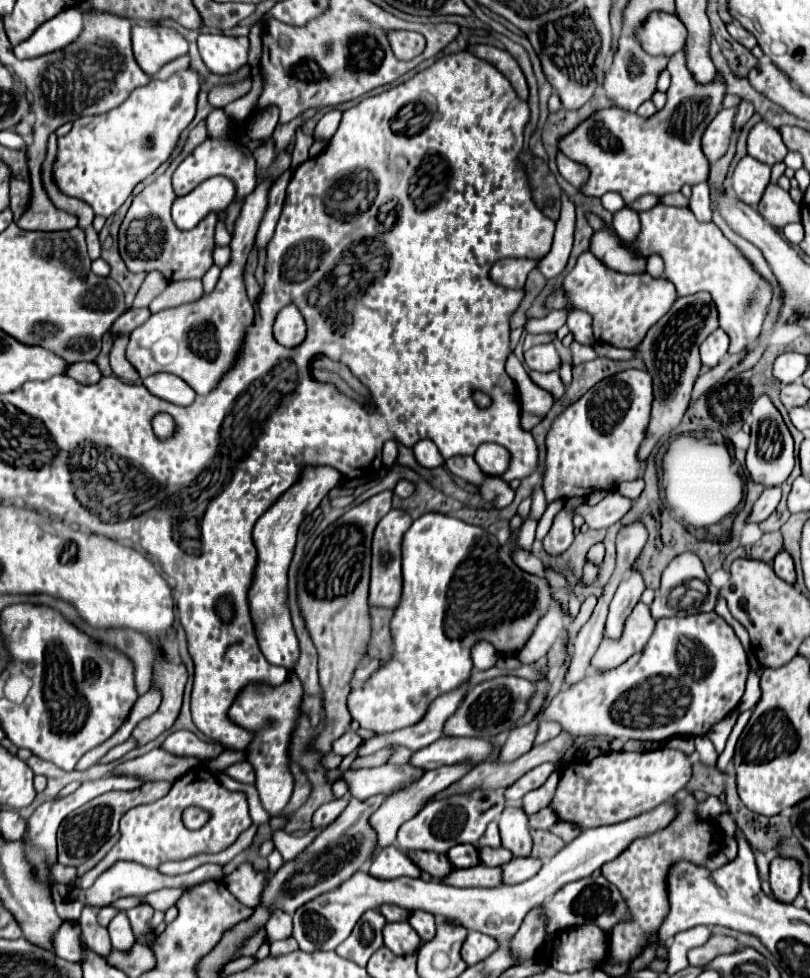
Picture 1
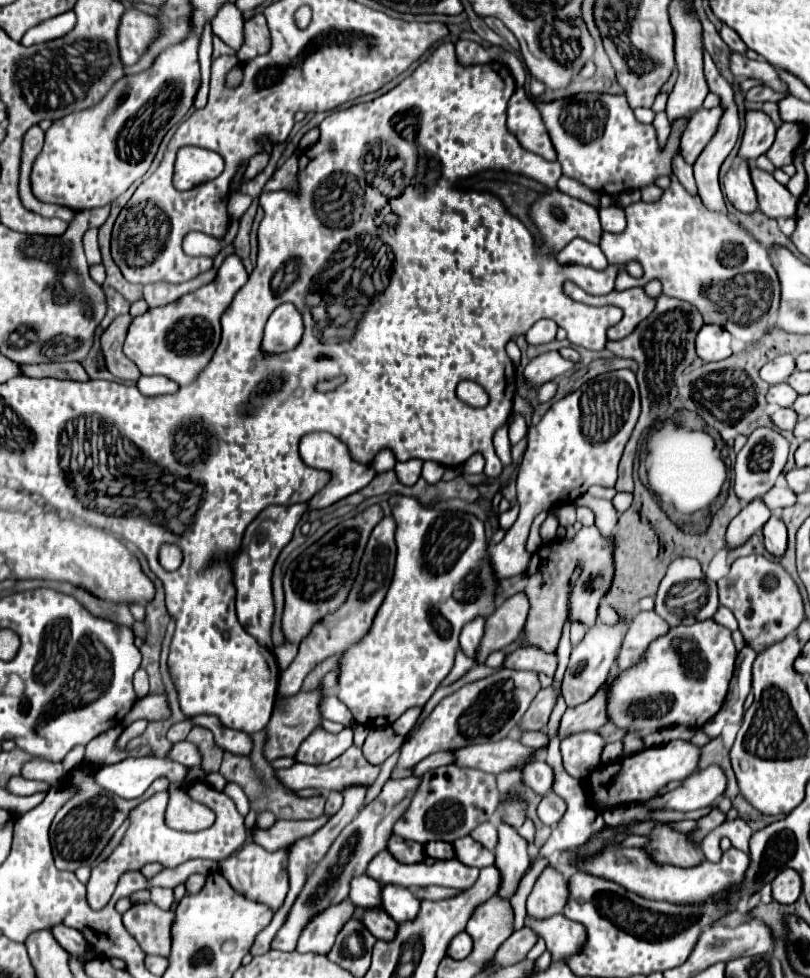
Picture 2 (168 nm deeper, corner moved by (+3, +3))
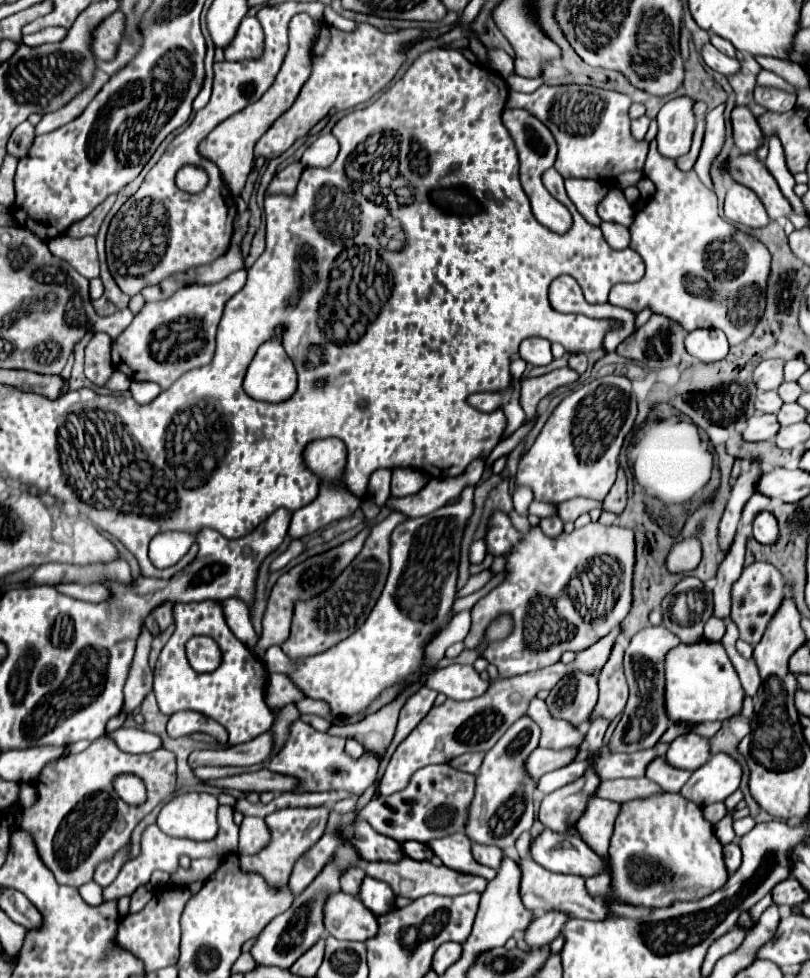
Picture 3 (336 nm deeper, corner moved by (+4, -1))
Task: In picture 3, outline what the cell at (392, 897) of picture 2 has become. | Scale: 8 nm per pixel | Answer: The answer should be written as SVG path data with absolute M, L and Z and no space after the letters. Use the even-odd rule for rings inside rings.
M368 876L364 878L364 886L360 888L360 900L376 916L396 910L396 896L392 894L392 888L388 884L376 882L374 878L368 878Z

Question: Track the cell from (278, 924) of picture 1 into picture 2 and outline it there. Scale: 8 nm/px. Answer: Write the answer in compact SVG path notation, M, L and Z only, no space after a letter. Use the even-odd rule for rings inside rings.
M243 846L229 858L221 860L219 872L229 878L229 884L243 896L263 902L271 906L275 912L281 908L281 902L285 900L285 894L289 890L289 876L287 876L287 860L289 848L279 848L275 852L267 852L261 846Z

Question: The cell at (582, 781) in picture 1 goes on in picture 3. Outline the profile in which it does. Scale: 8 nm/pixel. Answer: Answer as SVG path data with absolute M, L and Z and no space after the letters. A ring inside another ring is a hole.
M694 732L678 736L666 752L666 762L670 766L678 770L688 770L688 772L698 770L702 764L708 762L708 758L710 758L708 740L700 738Z

